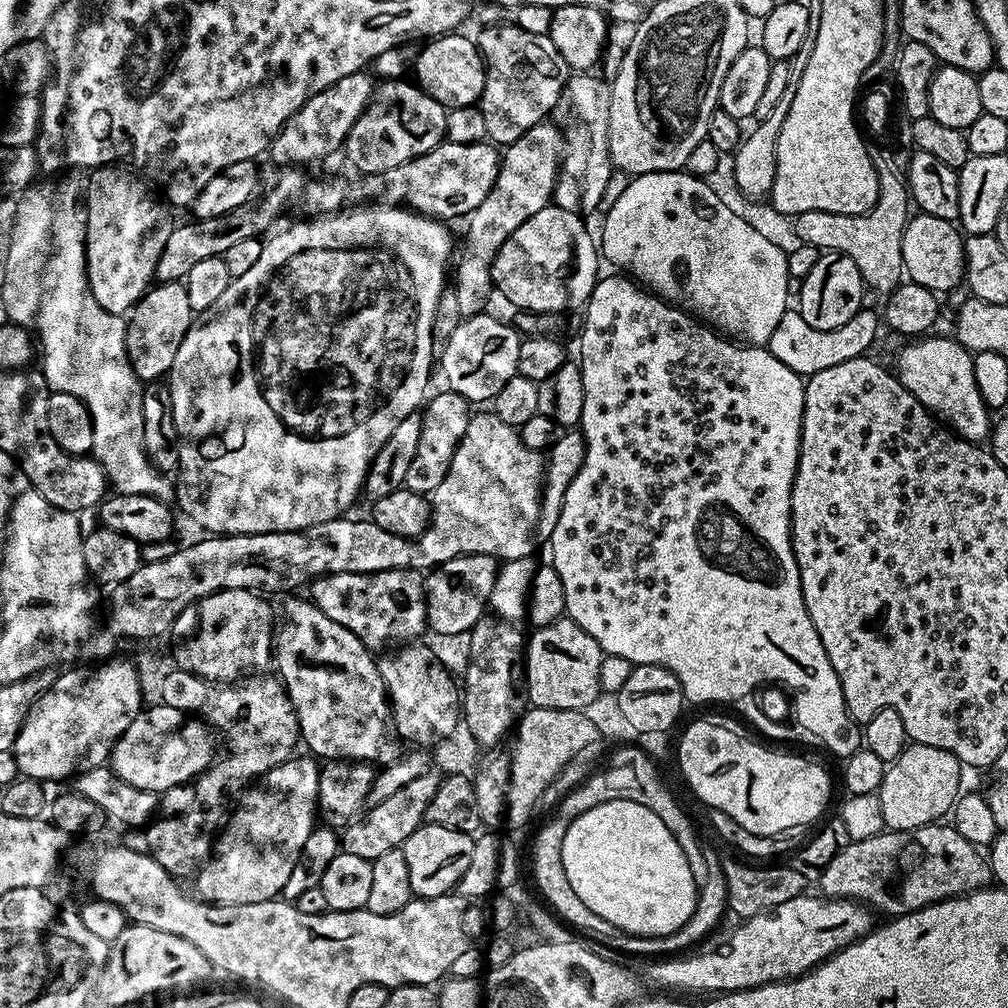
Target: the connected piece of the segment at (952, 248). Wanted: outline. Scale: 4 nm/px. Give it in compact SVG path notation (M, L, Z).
M916 214L908 221L902 234L902 258L907 279L937 294L961 287L964 280L965 237L953 221Z

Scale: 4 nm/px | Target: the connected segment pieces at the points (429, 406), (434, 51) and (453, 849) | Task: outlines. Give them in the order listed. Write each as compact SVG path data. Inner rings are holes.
M443 391L433 400L431 397L422 408L422 434L418 438L418 451L414 453L414 462L410 462L410 471L404 479L404 487L412 492L431 494L441 484L442 478L446 478L450 470L450 462L454 458L454 452L458 450L458 444L466 434L470 401L457 392Z
M449 34L429 39L423 45L425 48L416 56L415 83L419 84L426 94L430 94L430 98L434 98L447 109L476 104L486 82L484 60L480 57L475 39L471 35L460 35Z
M421 824L414 834L410 834L410 838L406 838L403 846L413 897L438 900L441 896L449 895L459 885L462 874L466 874L466 866L470 866L475 845L475 839L467 832L446 830L446 826Z

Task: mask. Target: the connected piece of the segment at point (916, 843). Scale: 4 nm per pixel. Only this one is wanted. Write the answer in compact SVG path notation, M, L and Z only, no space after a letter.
M948 822L918 826L909 832L885 830L874 838L845 843L819 876L819 891L825 897L854 900L877 913L885 912L888 918L905 916L907 912L977 892L993 883L992 867L981 849L966 842Z

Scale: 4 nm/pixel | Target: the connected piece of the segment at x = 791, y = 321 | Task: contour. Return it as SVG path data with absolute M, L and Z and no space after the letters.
M865 306L842 326L834 330L818 330L804 323L799 311L789 310L782 314L778 326L774 326L774 334L770 334L767 349L778 358L778 362L786 362L790 370L794 370L801 378L818 374L818 370L827 370L830 366L838 366L838 362L850 362L850 358L865 355L868 347L876 340L882 329L882 320L871 306Z

